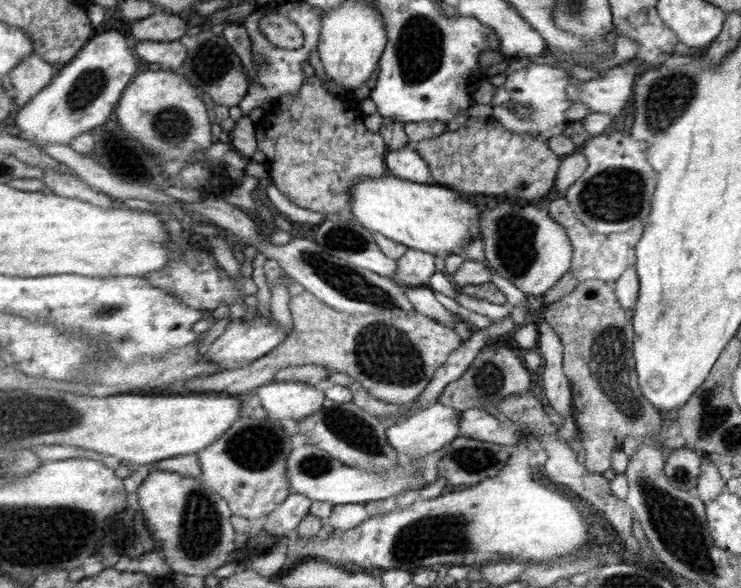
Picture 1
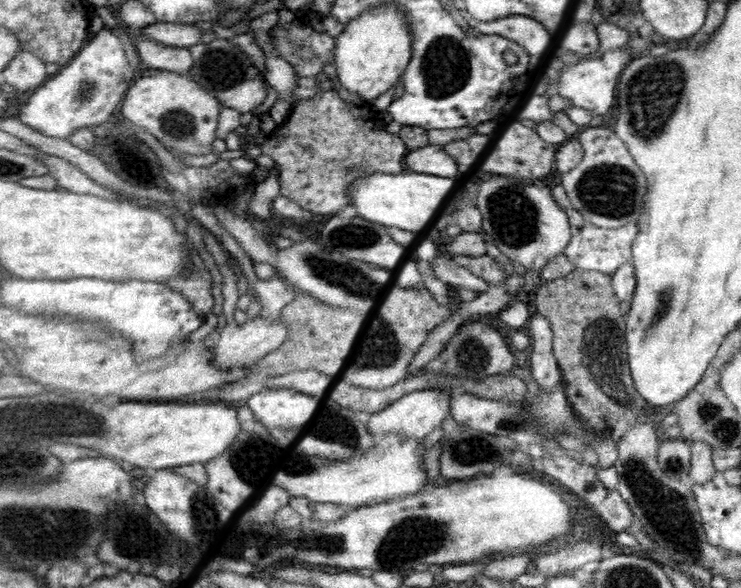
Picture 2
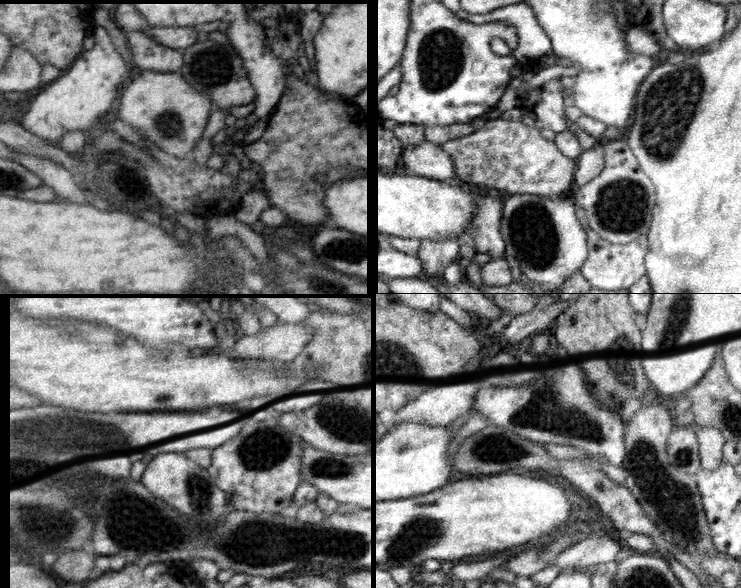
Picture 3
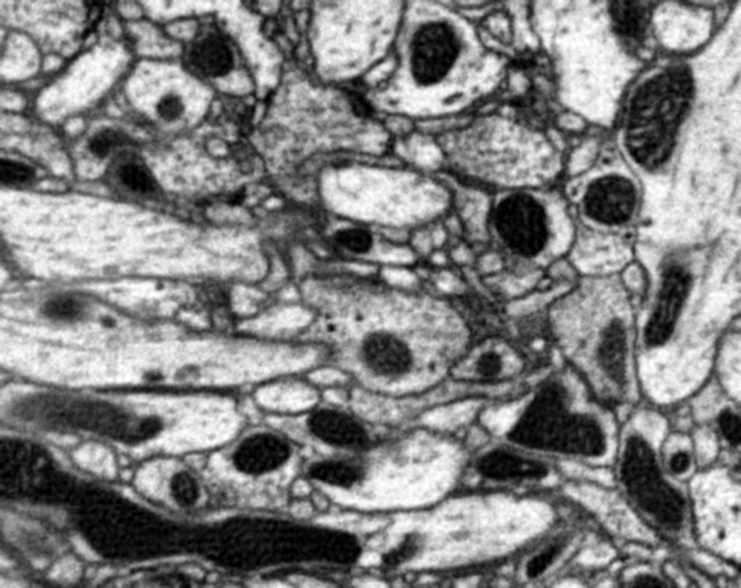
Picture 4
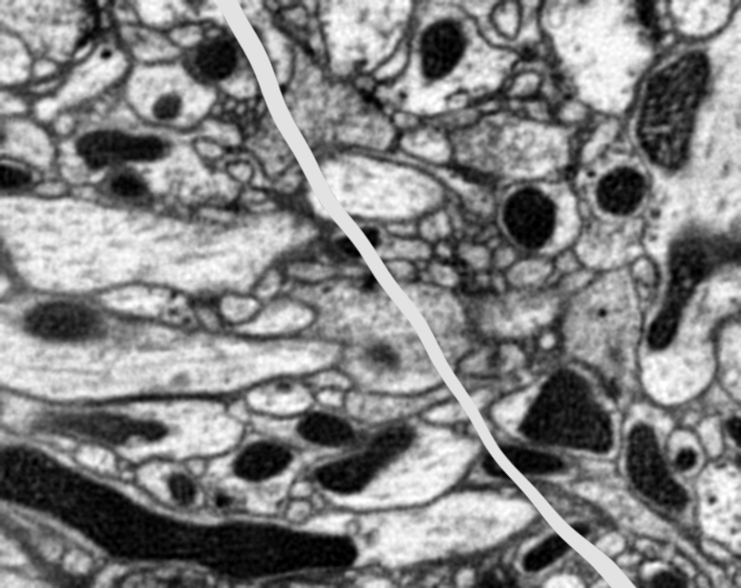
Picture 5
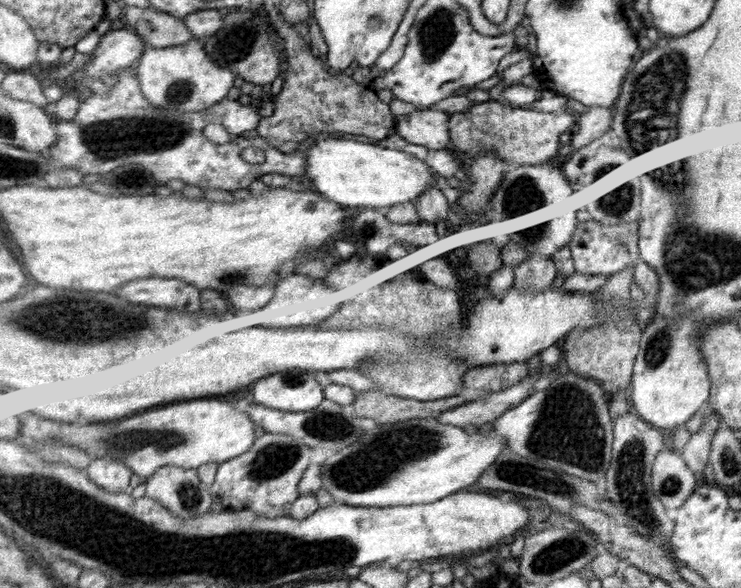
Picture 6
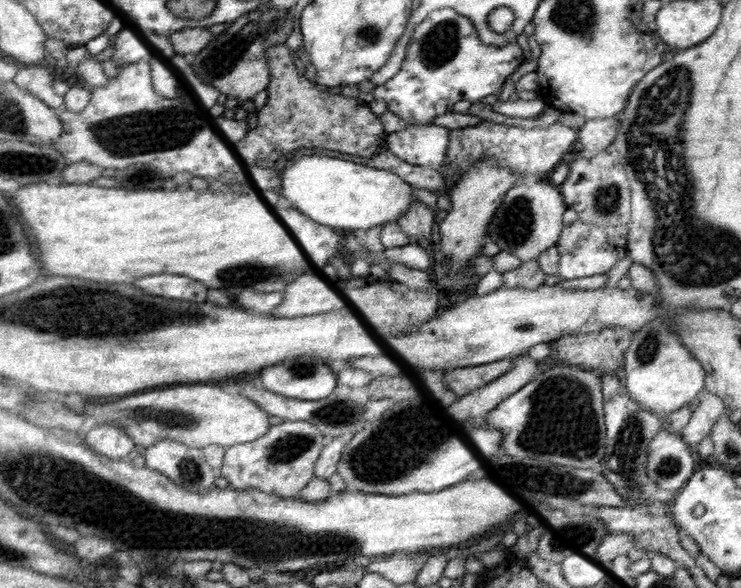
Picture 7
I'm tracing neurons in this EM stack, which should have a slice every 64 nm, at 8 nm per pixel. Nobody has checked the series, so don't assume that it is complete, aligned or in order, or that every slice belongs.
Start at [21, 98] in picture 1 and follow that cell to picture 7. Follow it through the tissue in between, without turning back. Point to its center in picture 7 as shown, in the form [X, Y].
[21, 36]

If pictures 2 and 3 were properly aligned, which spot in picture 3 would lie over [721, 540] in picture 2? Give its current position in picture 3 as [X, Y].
[730, 540]

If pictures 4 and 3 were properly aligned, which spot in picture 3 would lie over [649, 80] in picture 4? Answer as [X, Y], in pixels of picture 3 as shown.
[661, 77]

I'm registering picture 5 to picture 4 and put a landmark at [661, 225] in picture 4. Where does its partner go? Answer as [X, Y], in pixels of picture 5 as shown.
[671, 218]

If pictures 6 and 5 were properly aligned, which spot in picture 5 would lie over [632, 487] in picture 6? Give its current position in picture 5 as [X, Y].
[644, 461]

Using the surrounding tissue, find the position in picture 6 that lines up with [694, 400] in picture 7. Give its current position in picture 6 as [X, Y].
[697, 414]

